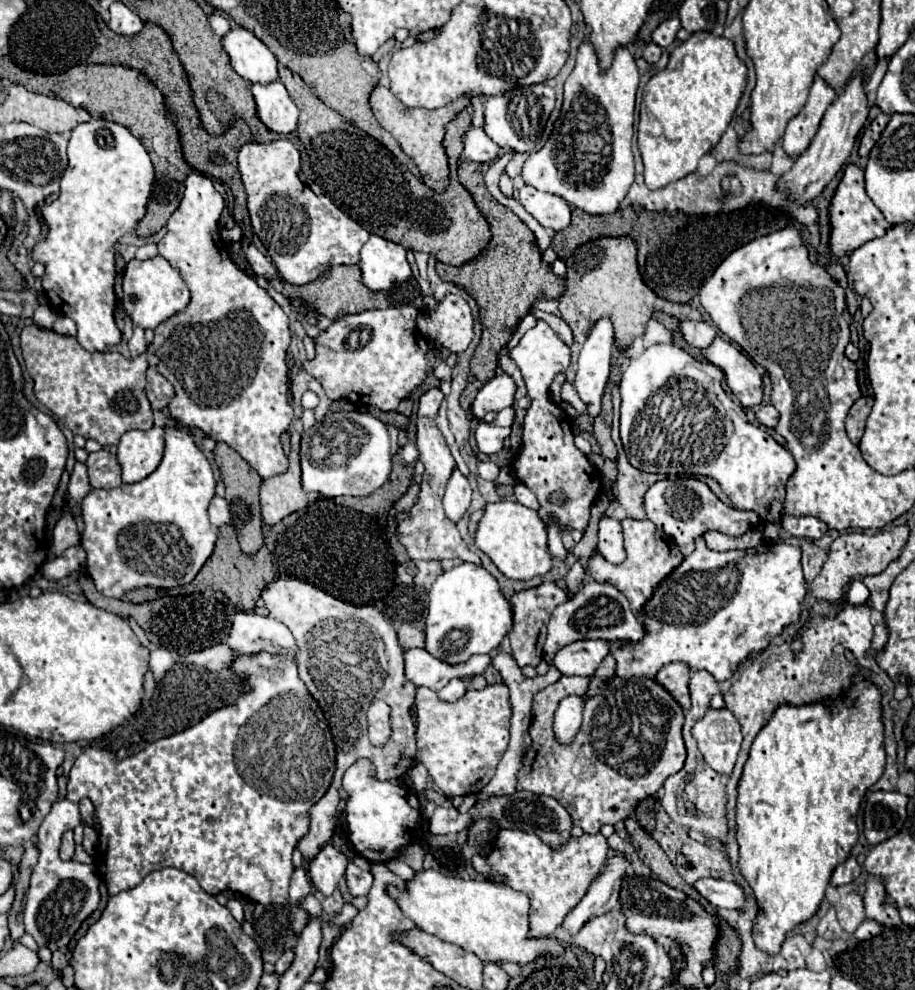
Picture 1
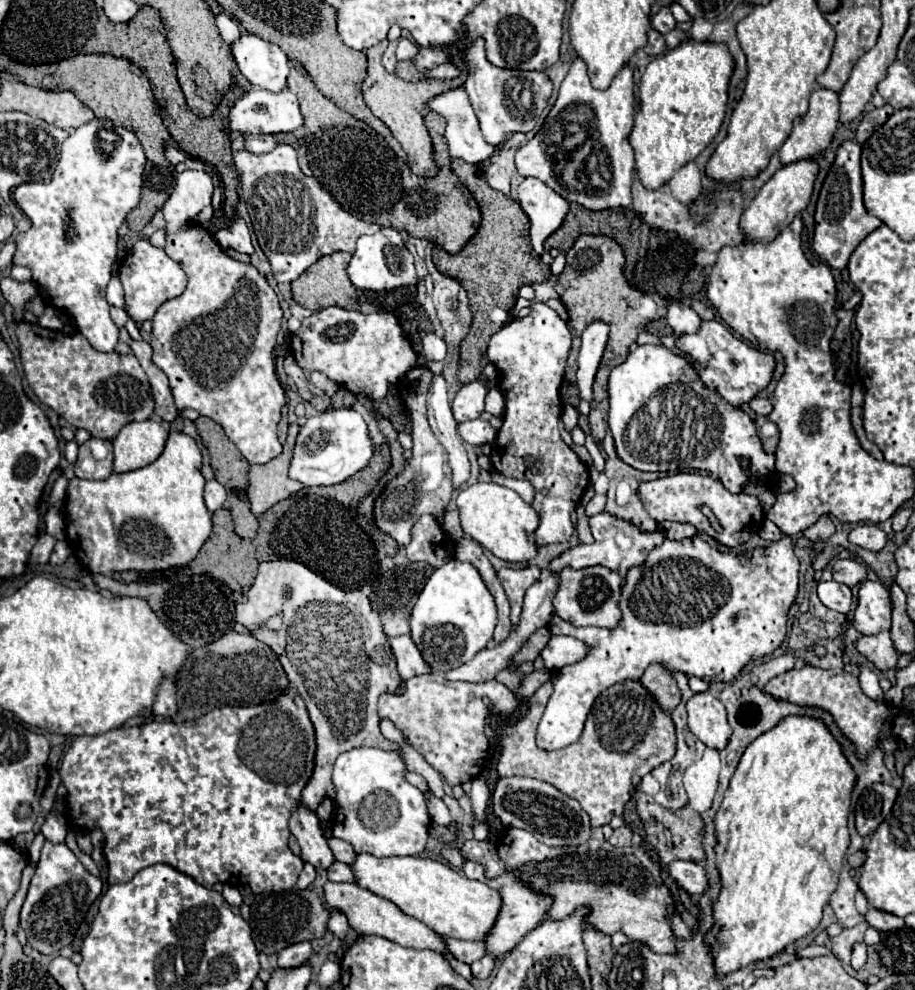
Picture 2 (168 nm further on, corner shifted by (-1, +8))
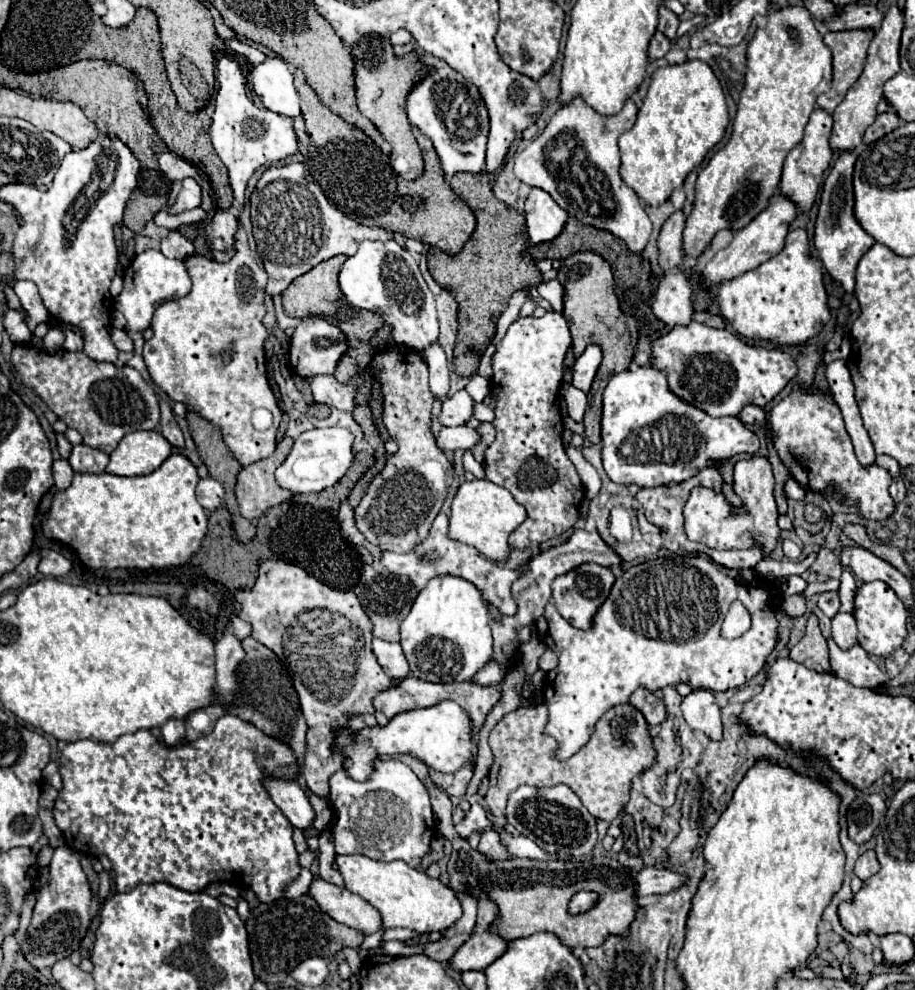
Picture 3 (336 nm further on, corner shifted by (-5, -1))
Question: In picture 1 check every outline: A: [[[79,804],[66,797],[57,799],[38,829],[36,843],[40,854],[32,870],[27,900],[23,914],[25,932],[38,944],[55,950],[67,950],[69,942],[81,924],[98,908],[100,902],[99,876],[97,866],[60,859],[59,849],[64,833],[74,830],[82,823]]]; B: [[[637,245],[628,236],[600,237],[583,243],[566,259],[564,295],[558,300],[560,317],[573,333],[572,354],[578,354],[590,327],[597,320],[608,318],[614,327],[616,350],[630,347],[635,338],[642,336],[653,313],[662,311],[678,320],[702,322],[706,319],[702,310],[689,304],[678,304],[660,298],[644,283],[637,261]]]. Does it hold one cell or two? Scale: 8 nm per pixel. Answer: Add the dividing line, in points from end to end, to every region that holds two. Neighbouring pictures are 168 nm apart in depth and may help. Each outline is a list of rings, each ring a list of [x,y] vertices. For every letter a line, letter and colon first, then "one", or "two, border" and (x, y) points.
A: one
B: one

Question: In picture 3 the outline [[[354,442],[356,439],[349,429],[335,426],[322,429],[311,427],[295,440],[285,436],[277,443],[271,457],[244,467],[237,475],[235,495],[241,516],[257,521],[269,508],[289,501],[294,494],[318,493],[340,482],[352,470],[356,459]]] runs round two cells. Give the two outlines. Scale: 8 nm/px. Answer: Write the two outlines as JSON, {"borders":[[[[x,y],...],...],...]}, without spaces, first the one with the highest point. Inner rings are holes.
{"borders":[[[[323,427],[301,433],[296,437],[293,449],[275,471],[277,484],[283,489],[288,489],[293,494],[309,494],[324,491],[327,487],[340,482],[344,475],[352,470],[356,459],[353,444],[356,442],[353,433],[344,427]]],[[[285,436],[282,441],[277,443],[276,451],[271,457],[263,459],[261,462],[253,463],[252,466],[244,467],[239,475],[237,475],[235,495],[242,517],[245,517],[247,520],[257,521],[261,518],[261,515],[264,515],[265,511],[268,511],[269,508],[281,505],[281,503],[292,499],[294,494],[277,484],[275,471],[285,462],[285,459],[287,459],[291,449],[293,449],[293,444],[293,437]]]]}

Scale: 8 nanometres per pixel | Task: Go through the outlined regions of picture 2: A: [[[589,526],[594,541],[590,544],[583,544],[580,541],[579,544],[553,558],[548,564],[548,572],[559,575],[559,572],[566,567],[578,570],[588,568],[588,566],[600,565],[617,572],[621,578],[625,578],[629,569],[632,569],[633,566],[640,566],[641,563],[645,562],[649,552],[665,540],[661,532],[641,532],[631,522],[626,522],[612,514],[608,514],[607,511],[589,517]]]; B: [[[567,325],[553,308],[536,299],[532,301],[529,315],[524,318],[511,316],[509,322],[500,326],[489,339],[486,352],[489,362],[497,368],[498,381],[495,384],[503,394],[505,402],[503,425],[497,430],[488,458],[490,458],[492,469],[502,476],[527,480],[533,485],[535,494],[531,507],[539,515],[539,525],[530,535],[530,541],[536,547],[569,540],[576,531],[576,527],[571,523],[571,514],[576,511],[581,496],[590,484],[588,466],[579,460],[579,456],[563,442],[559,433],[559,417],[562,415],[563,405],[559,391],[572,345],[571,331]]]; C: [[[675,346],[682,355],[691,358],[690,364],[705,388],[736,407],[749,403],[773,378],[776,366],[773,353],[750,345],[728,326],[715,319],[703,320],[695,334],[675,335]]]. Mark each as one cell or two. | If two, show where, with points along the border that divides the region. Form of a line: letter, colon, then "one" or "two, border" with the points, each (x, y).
A: one
B: one
C: one

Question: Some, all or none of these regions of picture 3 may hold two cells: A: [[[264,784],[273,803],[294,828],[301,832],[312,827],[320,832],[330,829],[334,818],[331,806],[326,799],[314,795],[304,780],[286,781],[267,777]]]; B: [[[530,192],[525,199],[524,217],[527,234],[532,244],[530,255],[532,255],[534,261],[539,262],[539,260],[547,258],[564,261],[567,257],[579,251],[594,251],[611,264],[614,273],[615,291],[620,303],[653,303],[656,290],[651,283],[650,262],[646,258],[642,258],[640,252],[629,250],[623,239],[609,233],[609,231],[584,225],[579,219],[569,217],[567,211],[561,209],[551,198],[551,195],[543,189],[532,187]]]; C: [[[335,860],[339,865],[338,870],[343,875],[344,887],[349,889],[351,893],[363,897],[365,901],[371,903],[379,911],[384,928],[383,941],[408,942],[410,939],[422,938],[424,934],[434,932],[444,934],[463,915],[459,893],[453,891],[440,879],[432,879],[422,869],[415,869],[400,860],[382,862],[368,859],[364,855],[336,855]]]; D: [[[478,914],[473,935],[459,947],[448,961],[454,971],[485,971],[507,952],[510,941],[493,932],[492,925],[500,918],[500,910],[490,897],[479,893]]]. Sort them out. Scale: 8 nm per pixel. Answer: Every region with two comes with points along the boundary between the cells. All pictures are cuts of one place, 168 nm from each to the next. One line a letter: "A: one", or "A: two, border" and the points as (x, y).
A: two, border (295, 782), (305, 792), (314, 810), (313, 826)
B: two, border (569, 217), (560, 233), (551, 241), (532, 245)
C: two, border (384, 930), (391, 927), (405, 927), (417, 930), (422, 935)
D: one

